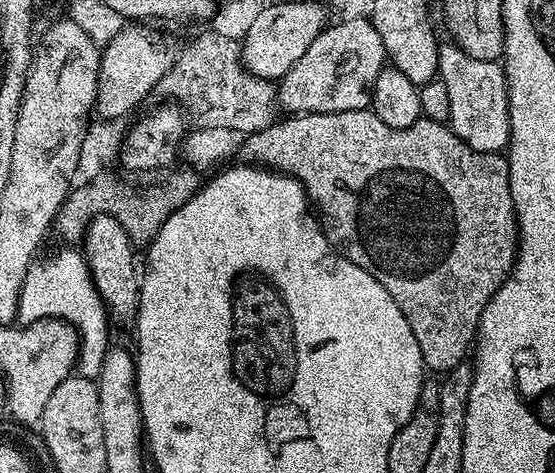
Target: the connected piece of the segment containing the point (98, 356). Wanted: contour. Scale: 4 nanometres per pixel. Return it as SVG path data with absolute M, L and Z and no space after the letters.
M63 247L60 253L52 255L48 261L32 264L28 269L21 295L19 296L18 320L23 323L58 319L75 328L79 335L79 359L77 369L82 376L98 378L101 363L109 348L107 325L109 314L101 295L95 289L91 272L87 269L87 258L75 247Z

